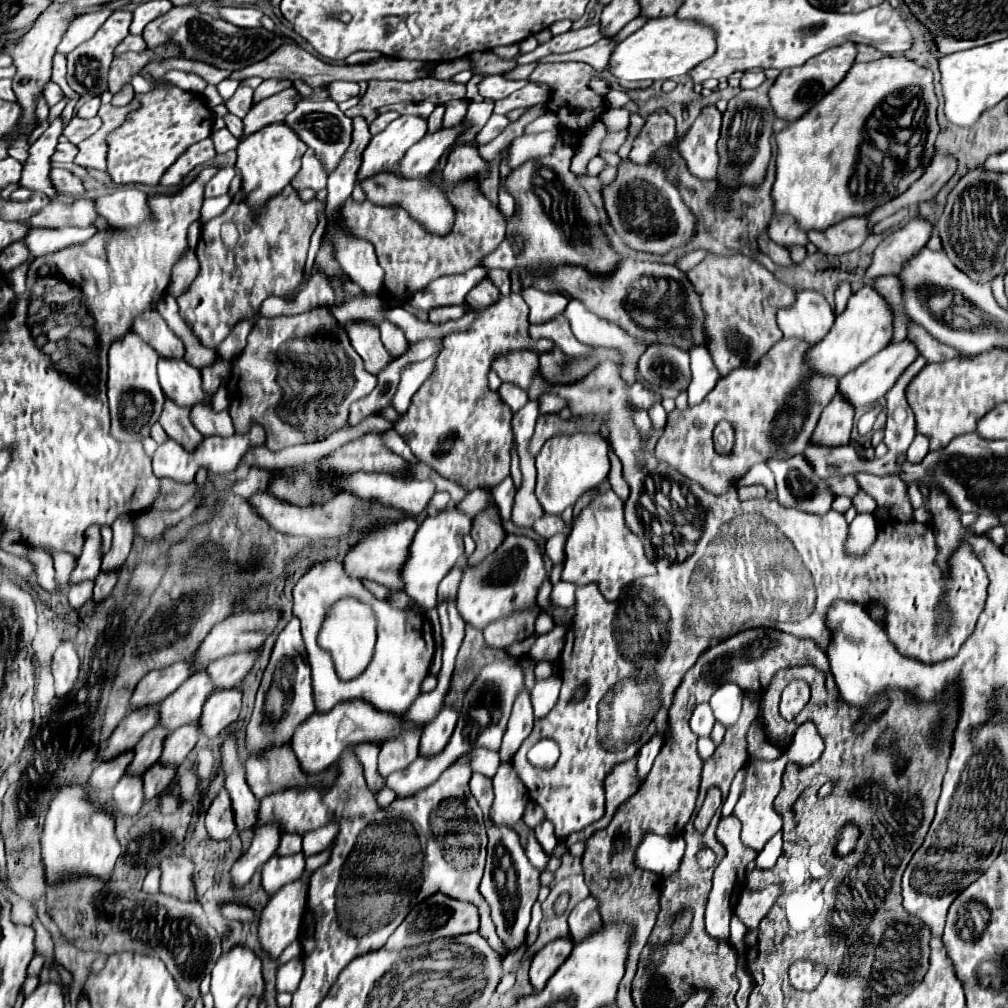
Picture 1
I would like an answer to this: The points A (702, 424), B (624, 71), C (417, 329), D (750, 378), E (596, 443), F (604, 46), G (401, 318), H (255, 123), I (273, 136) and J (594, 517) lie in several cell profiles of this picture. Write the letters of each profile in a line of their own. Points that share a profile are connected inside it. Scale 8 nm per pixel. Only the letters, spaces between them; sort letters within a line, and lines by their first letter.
A D
B
C G
E
F
H
I
J

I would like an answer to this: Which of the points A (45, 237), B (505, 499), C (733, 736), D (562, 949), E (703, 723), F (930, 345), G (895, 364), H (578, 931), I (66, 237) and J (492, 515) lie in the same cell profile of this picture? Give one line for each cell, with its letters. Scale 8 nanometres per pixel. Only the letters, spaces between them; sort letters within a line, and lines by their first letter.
A I
B
C
D
E
F
G
H
J

